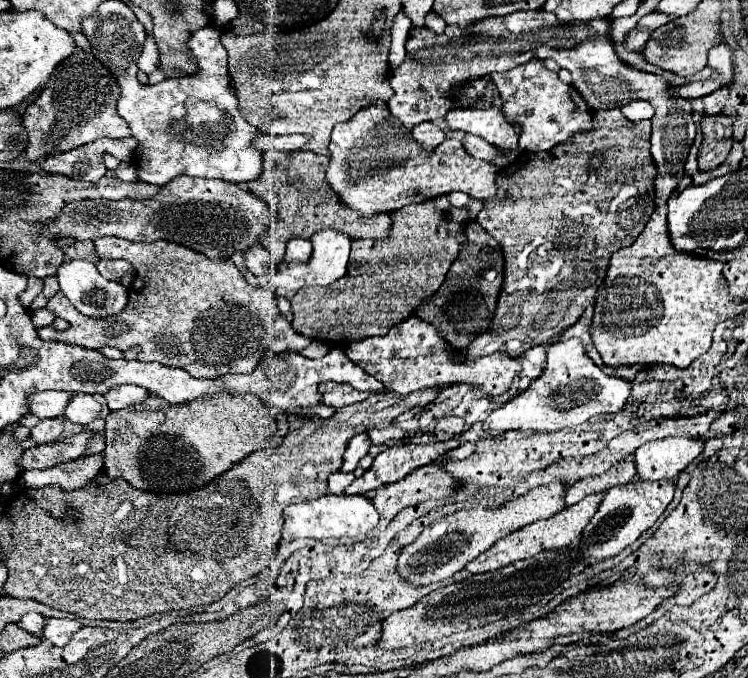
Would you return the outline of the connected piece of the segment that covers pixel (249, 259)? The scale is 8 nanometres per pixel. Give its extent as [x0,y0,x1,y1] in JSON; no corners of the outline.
[244,242,272,276]

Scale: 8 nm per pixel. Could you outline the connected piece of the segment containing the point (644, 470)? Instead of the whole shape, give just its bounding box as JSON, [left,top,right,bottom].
[634,436,704,480]

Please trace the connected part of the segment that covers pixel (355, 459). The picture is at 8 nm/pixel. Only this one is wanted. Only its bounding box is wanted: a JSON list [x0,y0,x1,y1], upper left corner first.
[342,434,370,472]

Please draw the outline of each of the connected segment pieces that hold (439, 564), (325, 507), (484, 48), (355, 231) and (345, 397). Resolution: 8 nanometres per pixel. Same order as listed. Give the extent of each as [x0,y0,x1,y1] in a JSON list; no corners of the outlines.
[[398,480,566,584],[284,494,378,540],[388,10,696,202],[248,150,390,240],[318,380,370,408]]

